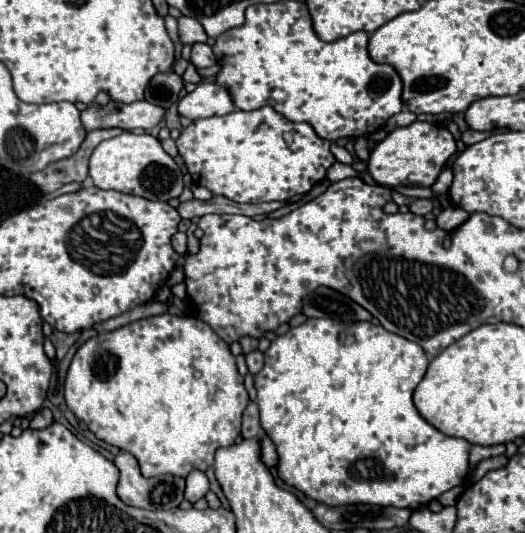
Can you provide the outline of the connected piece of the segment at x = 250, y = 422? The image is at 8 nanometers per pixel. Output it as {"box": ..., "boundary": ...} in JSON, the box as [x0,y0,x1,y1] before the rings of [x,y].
{"box":[242,402,260,438],"boundary":[[[250,402],[242,416],[242,436],[244,438],[256,438],[260,432],[260,420],[258,420],[258,406],[256,402]]]}

